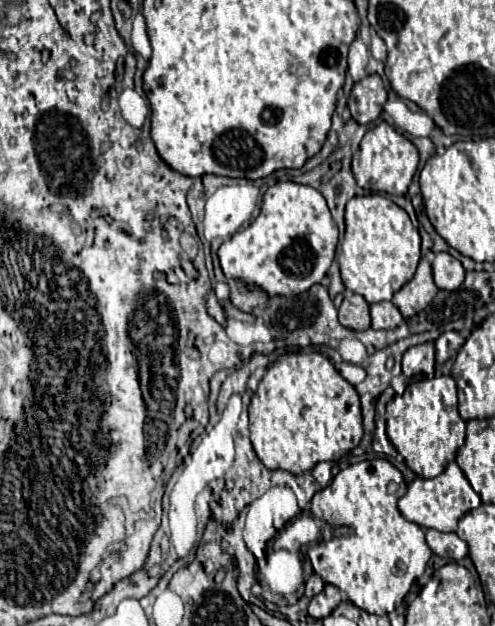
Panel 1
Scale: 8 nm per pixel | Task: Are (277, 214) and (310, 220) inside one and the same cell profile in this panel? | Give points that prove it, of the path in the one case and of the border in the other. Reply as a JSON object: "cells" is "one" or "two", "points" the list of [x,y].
{"cells":"one","points":[[284,222]]}

